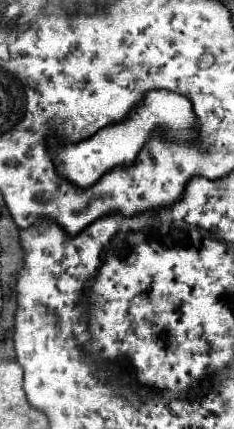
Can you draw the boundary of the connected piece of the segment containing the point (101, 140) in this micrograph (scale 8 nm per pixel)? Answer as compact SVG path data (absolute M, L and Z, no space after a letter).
M150 91L146 93L144 101L128 115L122 123L110 125L100 129L94 137L84 139L80 143L62 143L58 139L50 139L50 145L54 149L54 163L62 177L72 181L74 185L86 189L92 183L96 183L106 171L110 171L116 165L130 165L138 157L138 149L146 143L146 139L156 131L164 129L164 137L170 139L182 139L190 141L196 139L196 115L192 111L192 103L178 93L170 91Z

